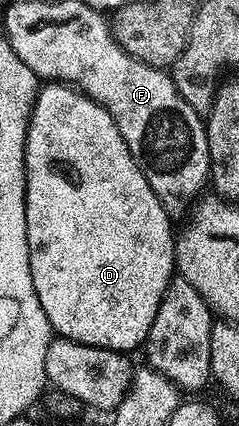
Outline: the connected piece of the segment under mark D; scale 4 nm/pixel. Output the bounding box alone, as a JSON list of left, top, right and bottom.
[26,80,175,352]

